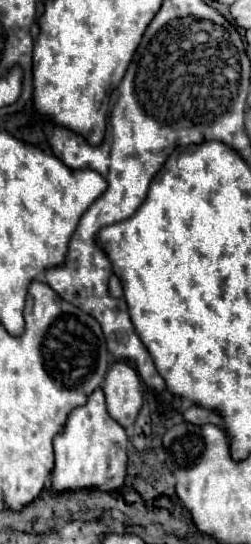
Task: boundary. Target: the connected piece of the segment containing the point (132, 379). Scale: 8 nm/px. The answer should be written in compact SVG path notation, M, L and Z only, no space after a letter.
M123 361L115 363L105 375L103 393L107 397L107 411L111 417L125 429L131 427L143 405L143 387L137 371Z

